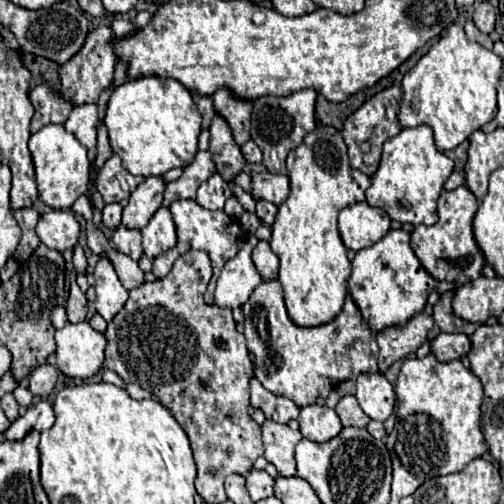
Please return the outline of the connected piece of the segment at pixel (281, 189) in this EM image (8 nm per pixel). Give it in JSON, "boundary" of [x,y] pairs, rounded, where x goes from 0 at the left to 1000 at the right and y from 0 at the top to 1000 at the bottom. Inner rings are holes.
{"boundary":[[[508,343],[500,351],[500,391],[512,395],[532,395],[548,407],[556,407],[575,383],[575,359],[571,347],[563,343]]]}

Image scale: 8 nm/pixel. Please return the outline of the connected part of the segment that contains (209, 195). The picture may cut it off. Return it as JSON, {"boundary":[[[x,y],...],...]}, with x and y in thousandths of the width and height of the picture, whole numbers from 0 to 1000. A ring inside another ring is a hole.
{"boundary":[[[425,343],[417,355],[409,355],[397,371],[393,371],[393,391],[389,403],[401,407],[405,415],[440,415],[448,395],[460,387],[456,367],[433,347]]]}

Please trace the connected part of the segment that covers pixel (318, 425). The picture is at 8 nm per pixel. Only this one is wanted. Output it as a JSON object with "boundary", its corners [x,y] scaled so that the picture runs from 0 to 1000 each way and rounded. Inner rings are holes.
{"boundary":[[[635,804],[599,808],[591,823],[591,839],[595,839],[599,867],[627,879],[655,875],[679,855],[679,839],[667,815],[651,808],[635,808]]]}

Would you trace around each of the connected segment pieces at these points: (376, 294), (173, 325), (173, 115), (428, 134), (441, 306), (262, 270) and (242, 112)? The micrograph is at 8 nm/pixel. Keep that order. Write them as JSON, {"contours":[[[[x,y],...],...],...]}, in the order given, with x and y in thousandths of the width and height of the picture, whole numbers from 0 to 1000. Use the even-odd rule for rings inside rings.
{"contours":[[[[774,454],[754,478],[714,494],[698,514],[690,577],[738,661],[754,661],[766,649],[786,649],[817,633],[817,625],[837,621],[841,605],[849,601],[849,585],[865,569],[869,558],[837,530],[813,490],[813,462],[798,454]]],[[[373,498],[349,514],[341,538],[310,554],[306,562],[286,562],[258,577],[250,605],[214,641],[206,657],[210,669],[210,716],[206,724],[230,736],[246,760],[274,760],[286,776],[298,776],[325,808],[337,812],[345,831],[369,855],[385,915],[393,923],[389,974],[409,998],[444,998],[444,950],[460,938],[492,938],[504,915],[524,899],[516,843],[492,823],[496,808],[496,768],[492,752],[500,740],[500,716],[492,708],[488,673],[468,657],[460,617],[429,605],[409,605],[401,597],[401,577],[421,550],[421,526],[405,498]]],[[[278,153],[238,169],[210,216],[206,244],[218,264],[218,288],[238,308],[262,347],[325,347],[345,331],[369,331],[393,304],[397,224],[381,188],[345,157]]],[[[849,248],[798,256],[786,272],[762,284],[754,331],[738,351],[742,363],[726,379],[726,403],[762,415],[774,435],[794,442],[857,446],[869,435],[865,399],[897,335],[901,319],[865,296],[861,264]]],[[[885,577],[877,585],[877,593],[873,593],[873,601],[861,605],[861,621],[857,621],[861,641],[881,661],[917,657],[917,661],[933,665],[940,657],[940,641],[929,641],[929,637],[921,637],[921,633],[913,633],[913,629],[901,625],[901,617],[897,617],[897,589],[901,589],[901,581]]],[[[512,478],[512,486],[500,498],[500,518],[524,558],[552,550],[552,510],[540,502],[528,478]]],[[[429,181],[429,188],[421,188],[421,196],[425,196],[425,220],[448,236],[464,280],[480,292],[496,276],[500,204],[484,204],[480,196],[452,188],[452,181]]]]}

